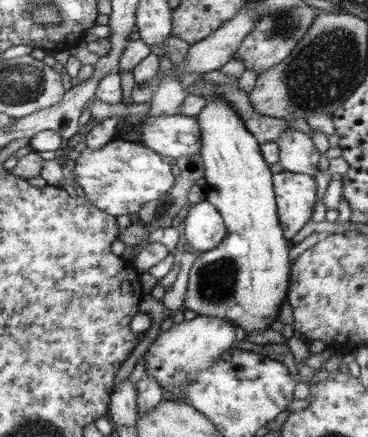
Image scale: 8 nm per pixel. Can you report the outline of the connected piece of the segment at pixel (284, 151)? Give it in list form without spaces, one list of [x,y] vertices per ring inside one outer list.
[[[289,127],[275,142],[279,145],[279,164],[285,171],[312,177],[318,174],[320,151],[303,131]]]

